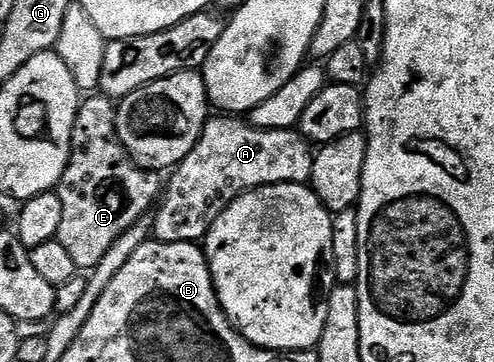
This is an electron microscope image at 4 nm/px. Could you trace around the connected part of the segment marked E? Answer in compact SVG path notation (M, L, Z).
M100 93L90 94L86 99L89 100L77 108L75 129L71 129L69 164L55 188L59 201L63 201L63 221L56 239L66 247L78 269L97 267L103 261L103 253L131 225L154 210L163 191L162 176L155 171L144 171L119 141L114 100Z

